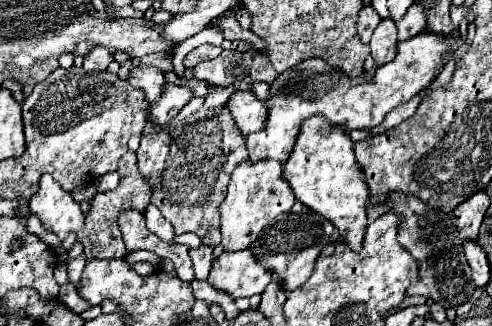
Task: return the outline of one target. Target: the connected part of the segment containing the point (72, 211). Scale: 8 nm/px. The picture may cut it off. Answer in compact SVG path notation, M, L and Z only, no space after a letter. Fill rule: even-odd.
M42 176L38 192L30 198L30 210L42 222L42 226L66 238L70 232L78 232L84 226L84 214L72 196L50 176Z

